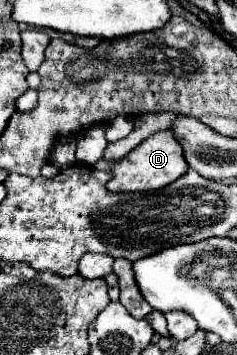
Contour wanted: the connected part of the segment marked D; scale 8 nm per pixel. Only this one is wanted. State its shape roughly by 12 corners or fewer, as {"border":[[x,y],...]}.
{"border":[[170,131],[154,133],[120,161],[108,191],[156,191],[188,171]]}

